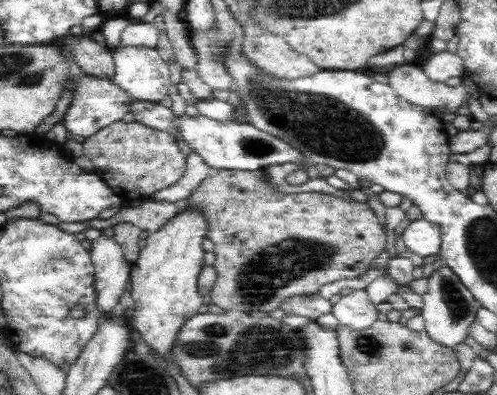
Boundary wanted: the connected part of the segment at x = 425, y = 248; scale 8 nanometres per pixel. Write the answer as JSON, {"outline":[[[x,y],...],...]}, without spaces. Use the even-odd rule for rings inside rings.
{"outline":[[[422,218],[412,222],[402,233],[402,242],[410,252],[424,258],[439,252],[441,248],[440,231]]]}

